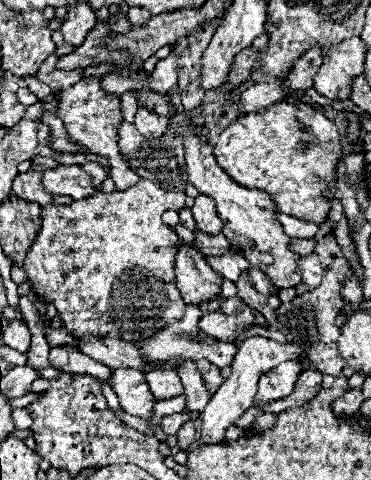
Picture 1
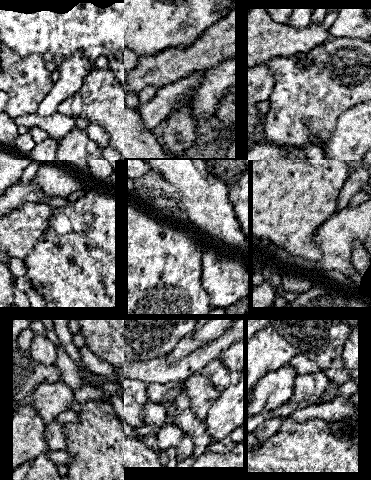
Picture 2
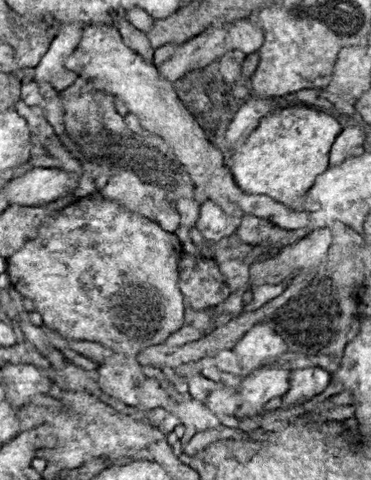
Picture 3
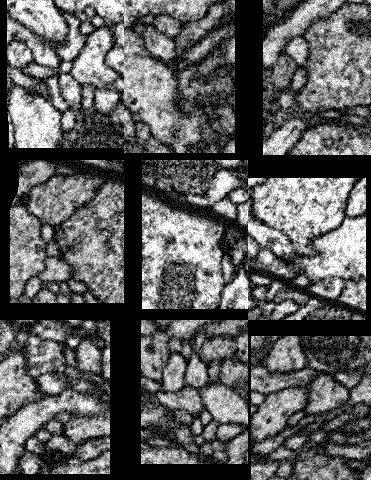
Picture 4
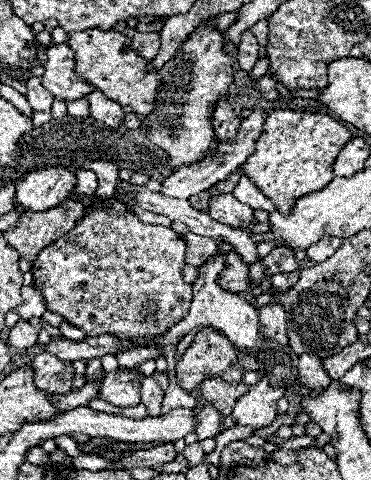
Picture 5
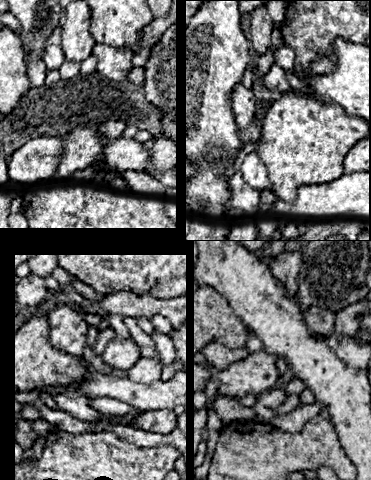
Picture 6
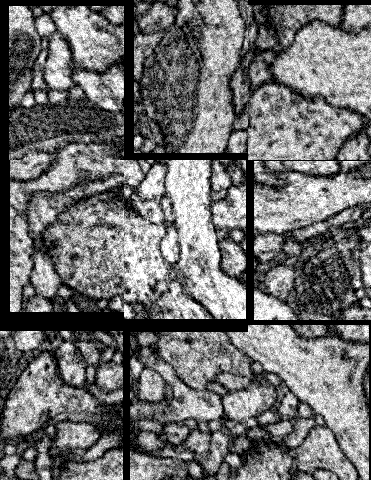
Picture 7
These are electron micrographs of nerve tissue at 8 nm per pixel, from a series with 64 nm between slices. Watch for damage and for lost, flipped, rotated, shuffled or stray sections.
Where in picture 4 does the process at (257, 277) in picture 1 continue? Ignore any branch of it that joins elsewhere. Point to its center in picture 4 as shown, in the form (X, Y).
(287, 308)

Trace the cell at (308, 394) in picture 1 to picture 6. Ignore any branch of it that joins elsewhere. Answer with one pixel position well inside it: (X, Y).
(320, 322)

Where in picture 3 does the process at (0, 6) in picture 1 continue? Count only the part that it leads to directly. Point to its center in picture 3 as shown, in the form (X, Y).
(31, 44)

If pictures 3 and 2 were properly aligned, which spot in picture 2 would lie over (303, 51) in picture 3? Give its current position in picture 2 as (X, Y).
(311, 102)

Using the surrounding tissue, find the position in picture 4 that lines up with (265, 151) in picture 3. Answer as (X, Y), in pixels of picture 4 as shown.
(286, 186)

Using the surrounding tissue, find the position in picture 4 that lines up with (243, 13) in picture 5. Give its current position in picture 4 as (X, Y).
(281, 28)

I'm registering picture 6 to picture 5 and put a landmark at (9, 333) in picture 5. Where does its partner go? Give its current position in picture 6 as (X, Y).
(20, 285)

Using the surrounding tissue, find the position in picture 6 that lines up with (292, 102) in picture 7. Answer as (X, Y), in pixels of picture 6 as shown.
(311, 112)

